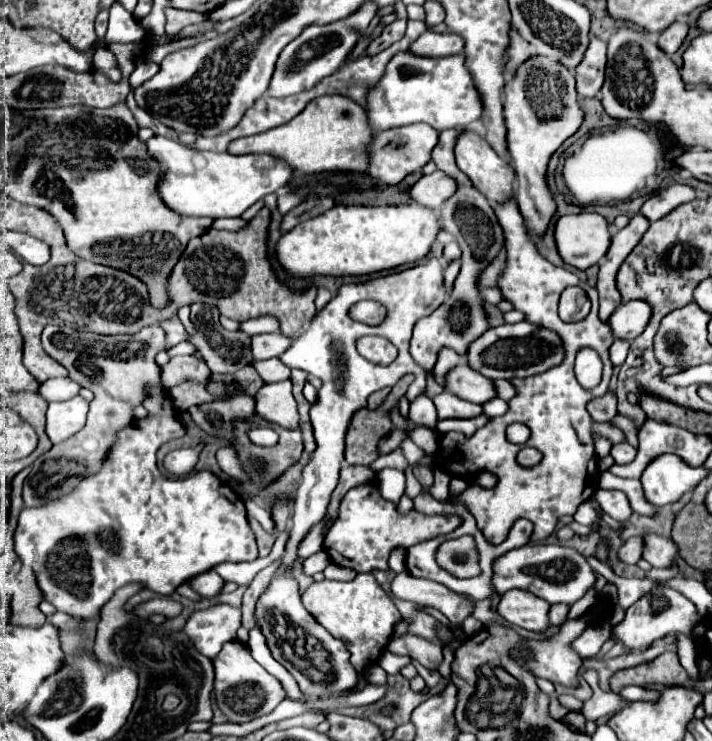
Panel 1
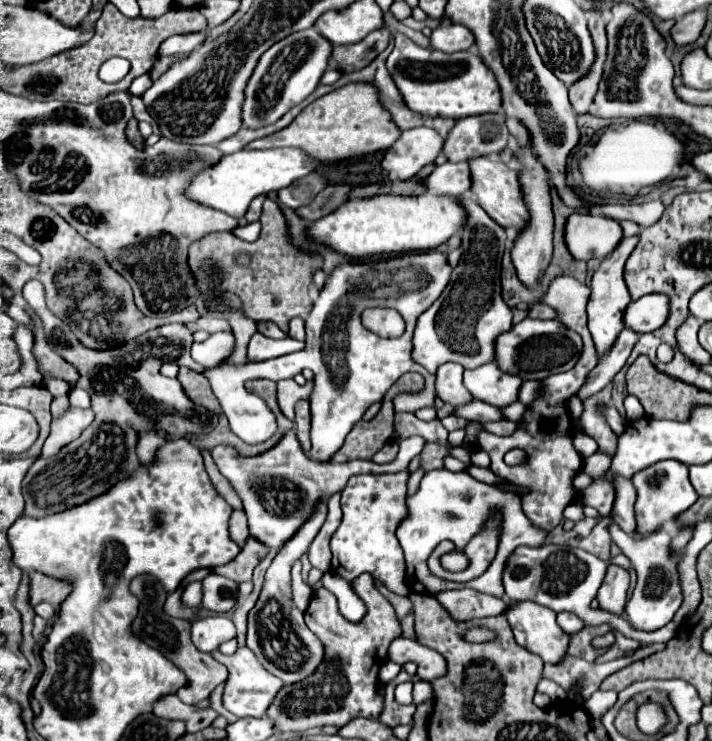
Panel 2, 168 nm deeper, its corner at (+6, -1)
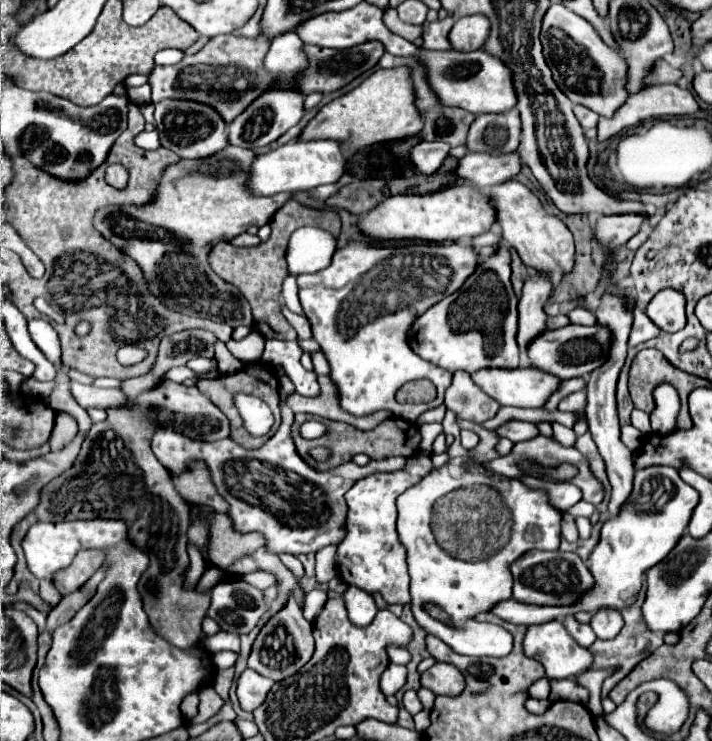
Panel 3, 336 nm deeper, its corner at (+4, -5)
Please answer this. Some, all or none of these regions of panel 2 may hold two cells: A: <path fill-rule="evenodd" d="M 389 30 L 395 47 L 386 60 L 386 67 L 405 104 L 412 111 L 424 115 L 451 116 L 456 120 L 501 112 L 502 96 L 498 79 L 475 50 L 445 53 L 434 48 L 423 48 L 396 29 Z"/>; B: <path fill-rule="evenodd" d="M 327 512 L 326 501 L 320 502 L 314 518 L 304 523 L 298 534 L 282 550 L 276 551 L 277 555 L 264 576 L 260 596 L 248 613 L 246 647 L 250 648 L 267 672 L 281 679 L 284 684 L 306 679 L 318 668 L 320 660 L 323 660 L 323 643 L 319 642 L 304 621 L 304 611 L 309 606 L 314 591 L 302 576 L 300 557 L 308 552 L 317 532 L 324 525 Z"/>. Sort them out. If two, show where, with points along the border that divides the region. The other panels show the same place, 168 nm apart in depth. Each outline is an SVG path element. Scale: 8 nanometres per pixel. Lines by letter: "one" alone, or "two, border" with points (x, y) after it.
A: one
B: two, border (299, 560), (290, 568), (291, 597), (294, 605), (303, 612)

